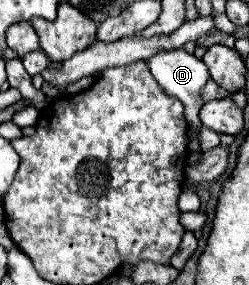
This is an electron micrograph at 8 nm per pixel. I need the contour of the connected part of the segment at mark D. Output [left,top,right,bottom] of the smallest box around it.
[147,48,209,154]

